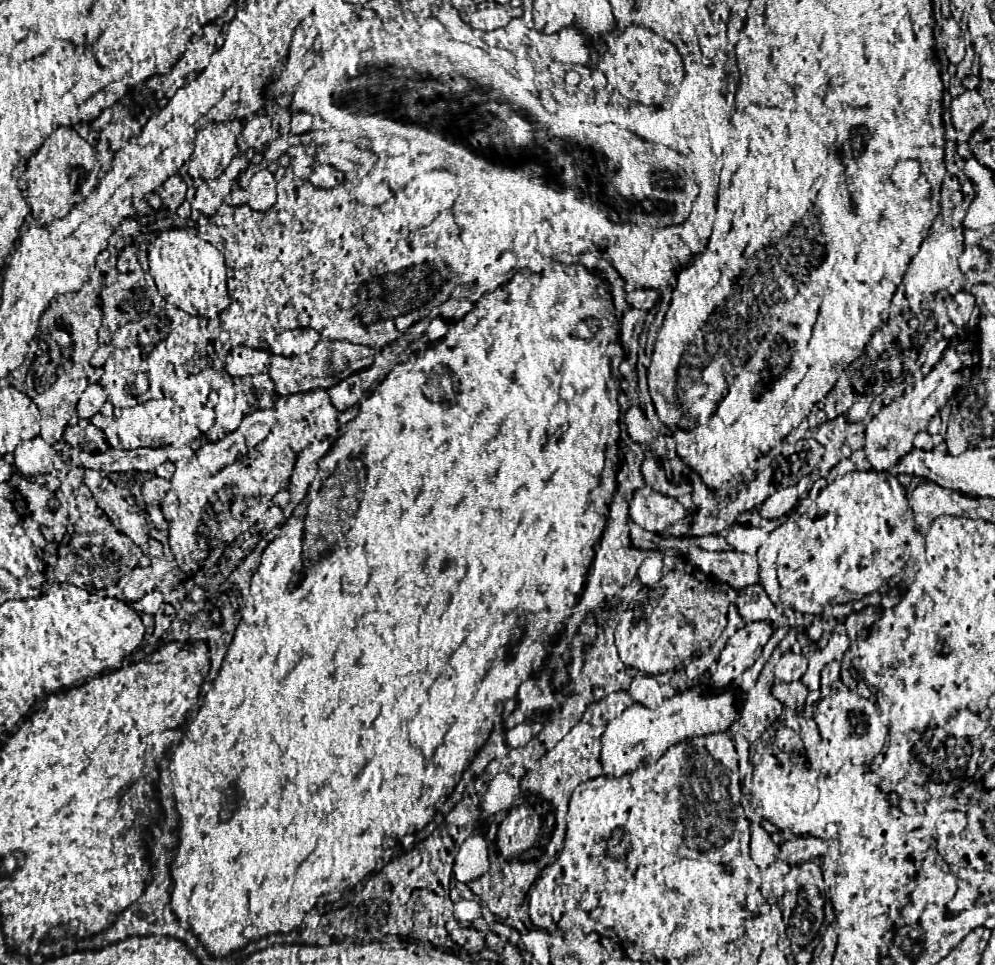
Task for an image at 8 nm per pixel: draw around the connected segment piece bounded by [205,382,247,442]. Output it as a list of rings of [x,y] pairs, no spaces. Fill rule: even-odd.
[[[225,382],[217,390],[219,398],[215,402],[215,424],[207,430],[207,440],[213,442],[223,434],[235,430],[247,412],[247,398],[233,382]]]

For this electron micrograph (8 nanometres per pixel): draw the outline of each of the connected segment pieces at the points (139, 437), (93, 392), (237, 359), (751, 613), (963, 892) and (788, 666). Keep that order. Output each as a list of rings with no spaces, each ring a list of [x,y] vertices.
[[[165,396],[161,400],[147,400],[147,402],[137,402],[143,404],[133,404],[129,408],[126,406],[115,406],[113,414],[107,416],[107,428],[105,428],[105,444],[111,448],[139,448],[139,446],[153,446],[153,448],[163,448],[171,446],[171,442],[177,436],[177,430],[181,426],[179,420],[179,406],[175,406],[171,396]]]
[[[89,384],[87,390],[81,394],[79,402],[77,402],[77,414],[83,420],[89,420],[93,414],[97,414],[97,410],[105,404],[105,392],[99,384]]]
[[[235,346],[225,358],[225,372],[229,376],[255,376],[261,372],[267,372],[269,368],[269,358],[271,352],[259,350],[259,348],[249,348],[249,346]]]
[[[759,584],[739,590],[735,594],[735,606],[745,620],[771,620],[775,622],[775,626],[785,624],[785,616],[777,612],[777,608],[773,606],[773,602]]]
[[[959,886],[955,896],[951,898],[951,902],[945,906],[945,912],[955,914],[955,912],[961,912],[961,910],[969,908],[969,904],[973,902],[975,896],[977,896],[977,892],[971,886]]]
[[[775,652],[771,656],[769,664],[773,670],[773,678],[783,680],[783,682],[799,680],[807,668],[807,660],[799,654],[793,654],[793,652]]]

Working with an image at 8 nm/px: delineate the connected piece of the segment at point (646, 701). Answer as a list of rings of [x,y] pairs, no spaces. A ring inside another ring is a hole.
[[[637,674],[629,688],[627,688],[627,694],[631,698],[631,702],[637,702],[637,704],[643,704],[647,708],[655,708],[661,700],[663,700],[663,692],[659,688],[659,684],[655,682],[653,676],[643,676],[643,674]]]

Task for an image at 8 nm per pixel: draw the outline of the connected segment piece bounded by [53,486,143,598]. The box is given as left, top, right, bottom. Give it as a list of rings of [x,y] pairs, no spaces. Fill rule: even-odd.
[[[85,486],[71,492],[67,504],[69,522],[67,532],[59,542],[59,560],[53,568],[53,580],[71,582],[97,596],[121,598],[127,574],[139,566],[139,558],[143,556],[141,548],[135,546],[125,534],[117,532],[117,528],[105,518],[105,514],[99,510],[95,498]]]

